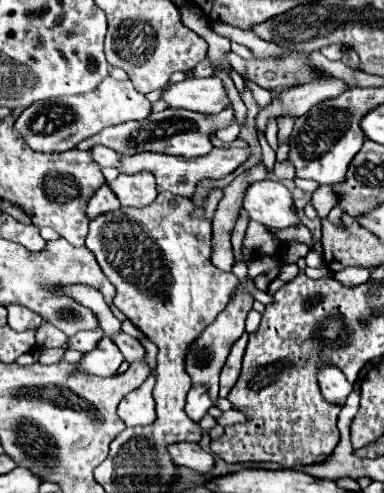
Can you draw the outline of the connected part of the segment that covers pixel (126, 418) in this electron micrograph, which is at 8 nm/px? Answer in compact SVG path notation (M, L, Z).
M149 375L149 379L145 379L141 387L133 389L119 403L119 417L127 427L149 425L155 421L155 401L151 395L153 383L155 383L155 377Z

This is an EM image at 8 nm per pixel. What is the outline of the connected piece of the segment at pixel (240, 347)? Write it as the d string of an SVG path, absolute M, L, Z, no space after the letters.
M247 333L241 335L241 339L237 339L237 343L233 343L233 347L231 347L229 359L227 359L227 363L225 363L223 371L221 371L219 397L227 397L229 389L235 385L235 381L239 377L239 371L241 371L241 357L243 357L245 345L247 345Z

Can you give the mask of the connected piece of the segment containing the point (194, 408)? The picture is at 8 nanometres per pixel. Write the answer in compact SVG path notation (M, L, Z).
M193 385L191 391L189 391L189 395L187 395L185 413L187 413L195 423L199 423L199 421L207 415L207 411L209 411L211 405L213 405L213 403L211 403L211 399L209 399L205 387Z

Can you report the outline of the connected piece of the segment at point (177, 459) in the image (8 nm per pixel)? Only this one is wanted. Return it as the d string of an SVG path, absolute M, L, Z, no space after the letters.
M171 443L169 455L173 463L195 469L197 473L207 473L213 467L213 457L205 453L197 443Z

